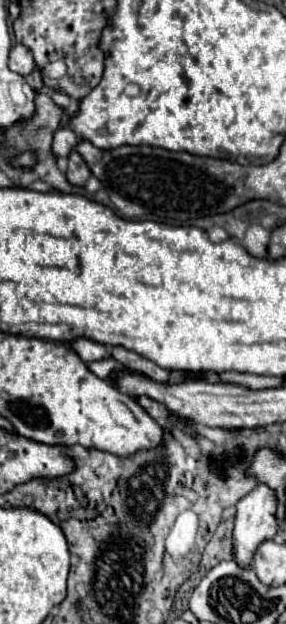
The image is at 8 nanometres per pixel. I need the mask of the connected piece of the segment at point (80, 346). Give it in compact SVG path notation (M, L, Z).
M85 337L75 339L75 341L71 341L69 345L75 349L75 353L77 353L85 363L101 361L101 359L107 357L107 349L105 349L103 345L95 343L95 341L91 341L91 339L85 339Z

